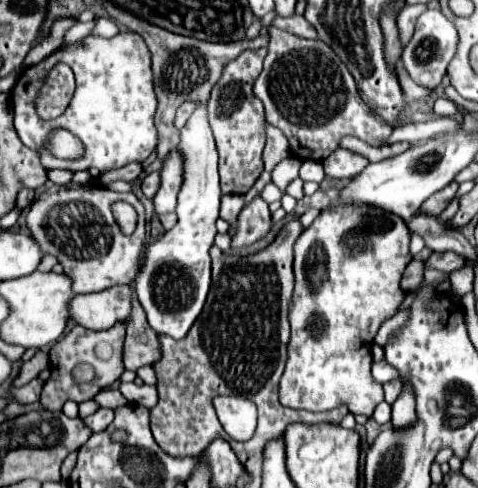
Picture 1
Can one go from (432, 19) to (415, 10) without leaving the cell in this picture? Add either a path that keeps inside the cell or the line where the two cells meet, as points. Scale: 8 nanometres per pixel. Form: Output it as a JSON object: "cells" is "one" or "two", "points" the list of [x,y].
{"cells":"two","points":[[402,47],[406,46],[406,43],[410,40],[410,37],[413,35],[417,18],[420,18],[421,14],[424,14],[430,7]]}

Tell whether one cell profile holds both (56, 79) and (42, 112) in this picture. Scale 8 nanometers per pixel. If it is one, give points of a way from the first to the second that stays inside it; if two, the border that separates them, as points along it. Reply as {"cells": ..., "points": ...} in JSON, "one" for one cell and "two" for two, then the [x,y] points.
{"cells":"one","points":[[52,97]]}

